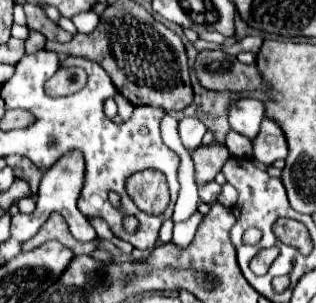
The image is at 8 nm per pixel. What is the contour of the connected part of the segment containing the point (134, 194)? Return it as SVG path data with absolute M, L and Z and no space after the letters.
M144 170L128 180L128 196L134 204L148 214L162 214L168 206L168 184L164 174Z

